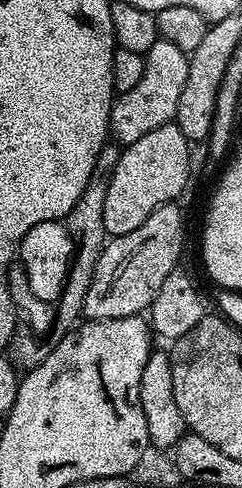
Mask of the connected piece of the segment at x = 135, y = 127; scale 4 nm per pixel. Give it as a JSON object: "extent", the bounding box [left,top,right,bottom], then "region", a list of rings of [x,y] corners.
{"extent":[111,38,189,146],"region":[[[159,38],[145,56],[145,72],[141,80],[129,92],[118,95],[111,104],[111,129],[116,143],[128,146],[153,128],[161,128],[174,122],[177,103],[181,100],[181,91],[185,88],[185,79],[189,76],[189,56],[177,44]]]}

